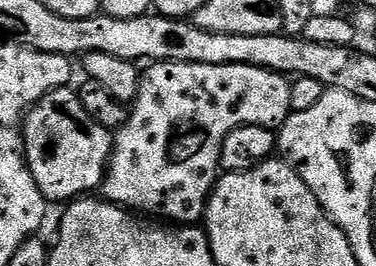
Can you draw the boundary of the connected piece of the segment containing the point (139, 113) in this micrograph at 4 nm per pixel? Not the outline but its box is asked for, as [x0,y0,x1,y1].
[100,63,292,225]

